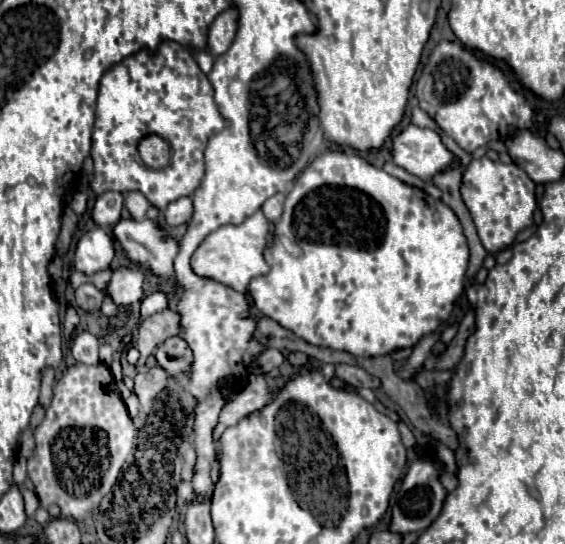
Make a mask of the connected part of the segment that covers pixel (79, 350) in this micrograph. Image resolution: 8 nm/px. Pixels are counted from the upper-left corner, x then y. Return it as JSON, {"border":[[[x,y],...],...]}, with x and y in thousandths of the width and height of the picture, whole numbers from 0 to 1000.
{"border":[[[140,610],[129,621],[126,632],[126,651],[136,665],[147,669],[172,669],[175,654],[172,654],[172,640],[175,640],[175,625],[172,618],[165,618],[161,610]]]}

